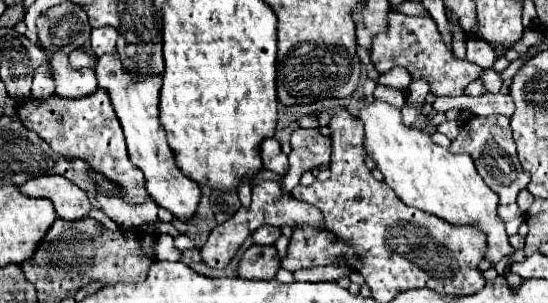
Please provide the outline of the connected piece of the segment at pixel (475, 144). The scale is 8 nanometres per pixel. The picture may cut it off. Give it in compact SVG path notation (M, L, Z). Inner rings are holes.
M491 115L491 117L473 117L465 125L461 125L461 131L457 139L449 147L451 153L469 153L473 157L473 163L483 177L483 181L499 195L499 205L515 203L521 189L529 185L529 175L523 171L517 153L515 143L511 137L509 117L503 115Z

